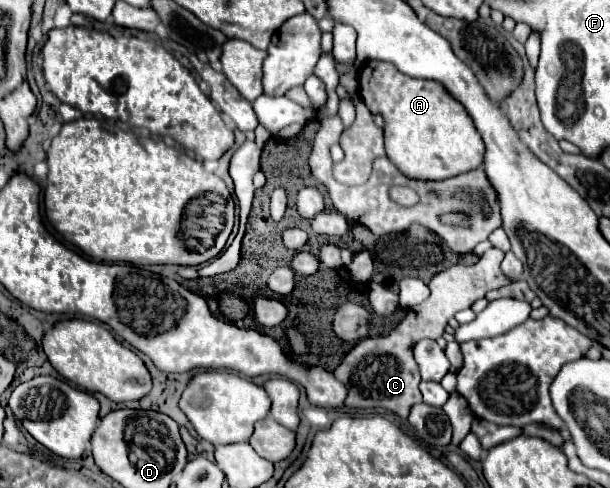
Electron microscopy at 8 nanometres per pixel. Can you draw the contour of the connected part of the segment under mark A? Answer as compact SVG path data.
M365 62L359 68L359 92L373 114L383 114L387 156L403 174L409 174L409 178L441 180L483 166L485 144L481 140L481 134L477 134L475 122L467 114L465 106L459 100L455 100L443 84L437 84L435 80L417 80L405 76L389 62Z

